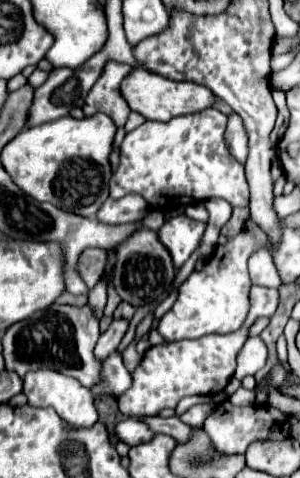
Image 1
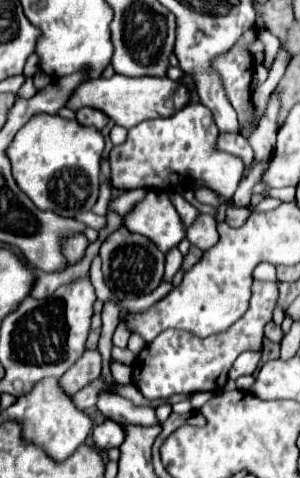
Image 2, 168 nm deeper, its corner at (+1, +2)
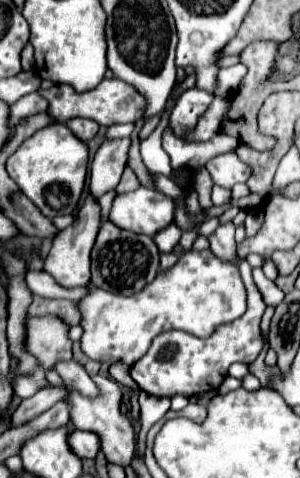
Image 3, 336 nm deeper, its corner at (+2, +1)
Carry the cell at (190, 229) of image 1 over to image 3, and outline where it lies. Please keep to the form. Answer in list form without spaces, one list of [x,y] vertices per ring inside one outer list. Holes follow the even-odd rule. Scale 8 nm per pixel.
[[[144,186],[116,194],[108,220],[124,230],[154,236],[174,216],[174,204],[168,196]]]

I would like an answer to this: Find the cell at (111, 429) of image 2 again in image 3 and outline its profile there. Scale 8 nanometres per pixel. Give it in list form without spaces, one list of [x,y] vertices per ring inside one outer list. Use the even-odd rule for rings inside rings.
[[[72,430],[68,434],[68,446],[70,450],[76,452],[78,458],[94,458],[96,452],[100,450],[100,440],[92,432],[82,432],[82,430]]]

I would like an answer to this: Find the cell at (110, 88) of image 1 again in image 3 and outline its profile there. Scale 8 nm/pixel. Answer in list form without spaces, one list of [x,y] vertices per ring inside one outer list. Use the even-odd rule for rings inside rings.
[[[72,118],[66,122],[66,126],[74,132],[76,138],[80,138],[82,142],[88,142],[90,138],[96,136],[98,132],[98,124],[92,120],[84,120],[84,118]]]

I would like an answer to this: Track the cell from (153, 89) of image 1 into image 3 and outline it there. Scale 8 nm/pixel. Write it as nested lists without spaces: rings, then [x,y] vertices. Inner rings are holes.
[[[112,78],[112,80],[102,80],[94,90],[82,92],[78,94],[76,90],[72,90],[72,86],[68,84],[58,84],[50,89],[39,89],[39,94],[42,94],[50,106],[48,106],[48,114],[54,122],[68,122],[70,118],[88,118],[98,122],[100,126],[112,126],[112,124],[122,124],[122,122],[136,122],[138,118],[144,116],[144,98],[126,82]]]

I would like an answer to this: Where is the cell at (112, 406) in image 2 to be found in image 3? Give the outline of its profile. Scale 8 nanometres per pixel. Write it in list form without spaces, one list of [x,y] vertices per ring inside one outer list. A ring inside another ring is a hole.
[[[74,360],[58,362],[54,370],[60,374],[60,378],[62,378],[66,384],[74,386],[74,388],[80,390],[82,394],[86,394],[86,396],[96,396],[96,384],[92,382],[92,378],[86,374],[86,370],[84,370],[78,362],[74,362]]]

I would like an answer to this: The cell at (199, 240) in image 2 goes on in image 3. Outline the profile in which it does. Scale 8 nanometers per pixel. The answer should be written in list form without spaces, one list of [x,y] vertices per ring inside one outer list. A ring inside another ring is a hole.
[[[222,224],[216,228],[210,238],[210,250],[224,262],[232,262],[238,266],[242,280],[248,290],[248,310],[244,316],[240,316],[234,322],[228,322],[224,326],[216,328],[216,334],[208,338],[196,338],[194,334],[184,334],[182,330],[170,330],[154,338],[152,346],[140,358],[132,368],[130,374],[134,382],[140,386],[140,390],[152,394],[152,396],[192,396],[192,394],[204,394],[210,390],[218,390],[218,386],[224,382],[228,376],[228,368],[234,362],[244,362],[252,364],[258,354],[262,352],[262,338],[260,338],[260,318],[266,310],[266,304],[252,280],[252,268],[250,264],[236,254],[236,240],[234,240],[234,224]]]

